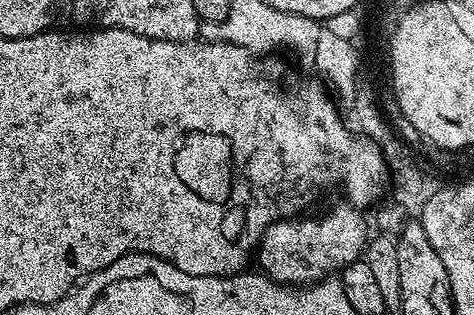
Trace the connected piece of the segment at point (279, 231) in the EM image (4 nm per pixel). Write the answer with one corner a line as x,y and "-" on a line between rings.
351,203
335,205
320,217
299,215
294,219
280,219
263,233
257,246
258,268
264,277
278,285
306,287
342,274
345,267
364,256
369,232
367,221

